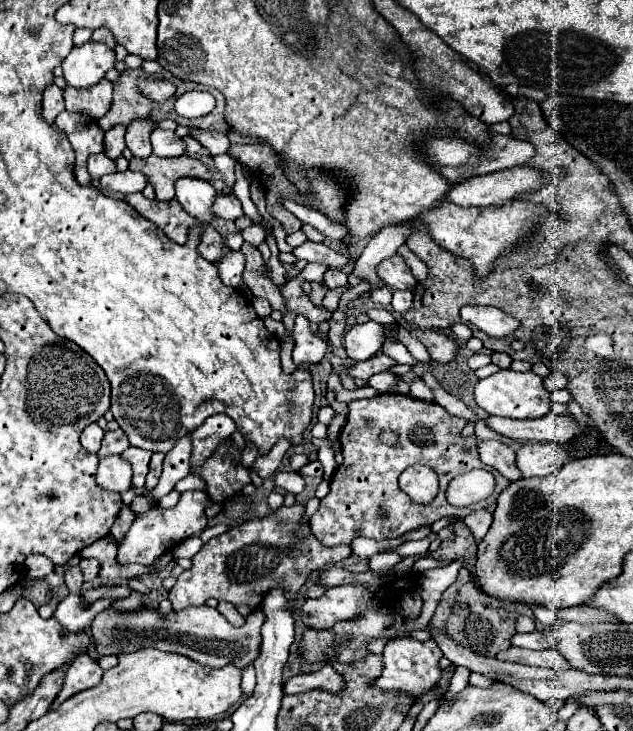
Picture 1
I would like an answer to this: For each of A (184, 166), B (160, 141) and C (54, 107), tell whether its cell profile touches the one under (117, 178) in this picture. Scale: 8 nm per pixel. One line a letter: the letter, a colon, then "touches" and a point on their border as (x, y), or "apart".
A: touches (140, 172)
B: apart
C: apart

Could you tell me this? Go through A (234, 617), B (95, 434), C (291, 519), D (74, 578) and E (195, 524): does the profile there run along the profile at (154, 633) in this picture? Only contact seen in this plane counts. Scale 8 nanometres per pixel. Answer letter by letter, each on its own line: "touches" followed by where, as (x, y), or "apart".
A: touches (228, 620)
B: apart
C: touches (189, 607)
D: touches (95, 616)
E: apart

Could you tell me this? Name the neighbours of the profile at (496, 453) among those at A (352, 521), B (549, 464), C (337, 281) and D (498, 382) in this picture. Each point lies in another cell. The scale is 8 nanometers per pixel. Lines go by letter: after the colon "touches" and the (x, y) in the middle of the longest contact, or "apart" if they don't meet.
A: touches (478, 454)
B: touches (516, 466)
C: apart
D: apart

